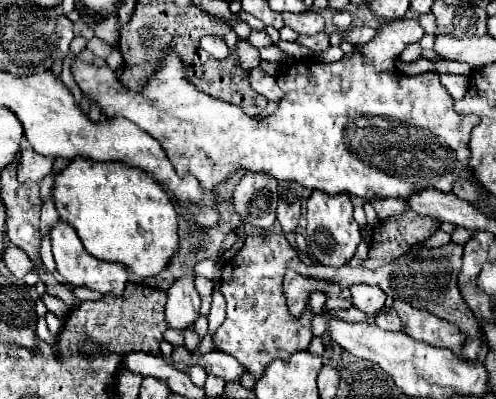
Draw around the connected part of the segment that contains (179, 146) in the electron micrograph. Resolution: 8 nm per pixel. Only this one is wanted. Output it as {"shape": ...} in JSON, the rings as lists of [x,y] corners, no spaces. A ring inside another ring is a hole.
{"shape":[[[400,18],[400,20],[392,20],[392,22],[384,22],[378,30],[376,30],[376,36],[368,42],[368,44],[360,44],[354,48],[352,54],[346,54],[342,60],[334,62],[334,64],[326,64],[326,62],[292,62],[292,64],[284,64],[280,70],[276,80],[278,80],[278,86],[280,88],[294,88],[294,90],[288,90],[286,96],[280,100],[278,104],[278,110],[272,114],[272,116],[266,116],[266,118],[258,118],[258,120],[248,120],[248,116],[234,104],[228,104],[228,102],[222,102],[222,100],[216,100],[204,92],[200,92],[198,88],[194,88],[188,80],[186,80],[186,72],[184,72],[184,66],[180,62],[180,58],[176,54],[172,54],[170,50],[166,52],[166,58],[160,66],[160,70],[150,76],[148,84],[138,90],[138,92],[130,92],[126,88],[122,88],[122,84],[116,80],[116,74],[106,66],[106,62],[98,56],[94,56],[90,50],[84,50],[80,56],[74,58],[72,62],[72,74],[74,74],[74,80],[78,82],[78,86],[82,88],[82,92],[90,98],[90,100],[98,100],[100,108],[102,108],[102,114],[106,116],[124,116],[128,120],[132,120],[134,124],[138,124],[142,130],[148,130],[156,140],[160,140],[164,144],[164,150],[168,152],[168,158],[172,160],[176,172],[180,172],[180,176],[184,176],[186,172],[194,174],[202,188],[214,188],[218,182],[226,180],[234,170],[238,168],[246,168],[246,170],[252,170],[252,172],[270,172],[274,178],[278,180],[296,180],[300,182],[302,186],[306,188],[312,188],[312,190],[322,190],[326,194],[350,194],[350,196],[360,196],[360,198],[366,198],[366,200],[372,200],[372,198],[404,198],[408,200],[410,194],[414,192],[420,192],[424,188],[436,188],[440,192],[452,192],[452,186],[458,178],[462,180],[472,180],[474,178],[474,172],[472,172],[472,166],[470,166],[470,148],[468,148],[468,142],[470,142],[470,132],[472,128],[478,124],[478,116],[476,114],[458,114],[454,110],[454,98],[450,96],[450,92],[442,86],[438,74],[418,74],[418,76],[408,76],[408,74],[402,74],[398,70],[394,70],[394,51],[402,51],[406,44],[412,44],[418,42],[420,38],[424,36],[424,30],[422,26],[416,22],[416,20],[408,20],[408,18]]]}

